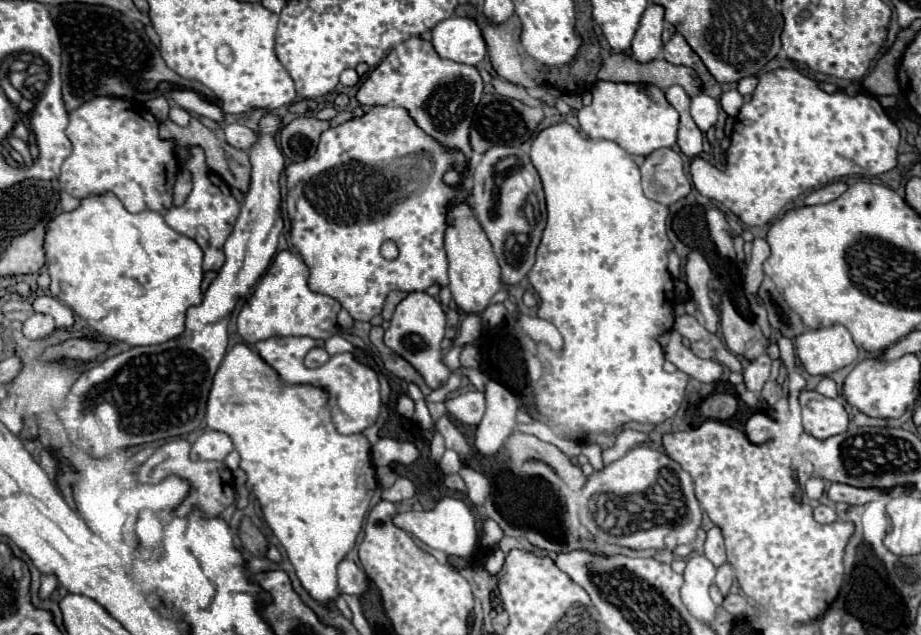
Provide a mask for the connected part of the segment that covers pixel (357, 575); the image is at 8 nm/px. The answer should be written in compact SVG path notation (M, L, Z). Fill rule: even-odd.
M349 558L341 560L337 566L337 584L339 590L345 594L363 594L367 590L367 576L365 572Z

